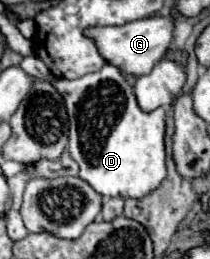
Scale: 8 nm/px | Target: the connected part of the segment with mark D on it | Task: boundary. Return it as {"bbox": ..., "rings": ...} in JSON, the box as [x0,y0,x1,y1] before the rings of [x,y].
{"bbox":[49,65,165,199],"rings":[[[105,65],[101,67],[99,71],[95,73],[87,73],[79,79],[55,79],[55,77],[49,77],[51,83],[55,83],[55,89],[63,95],[65,99],[65,107],[67,107],[67,115],[69,115],[69,151],[71,151],[71,159],[75,159],[75,163],[79,163],[79,177],[83,181],[87,181],[97,193],[101,193],[103,197],[133,197],[133,199],[139,199],[147,193],[151,193],[163,179],[165,179],[165,111],[163,109],[155,109],[151,113],[145,113],[139,109],[137,105],[137,99],[135,99],[135,93],[133,93],[133,87],[129,85],[127,81],[127,75],[115,67],[115,65]]]}

